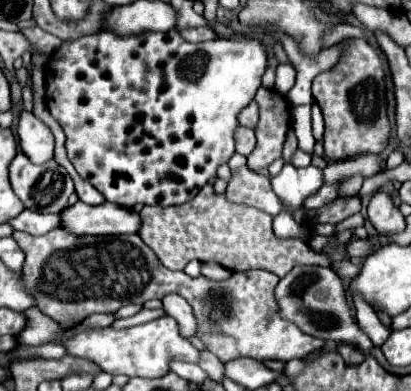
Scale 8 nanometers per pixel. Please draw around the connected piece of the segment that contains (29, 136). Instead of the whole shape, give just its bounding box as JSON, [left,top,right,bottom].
[17,110,53,164]

